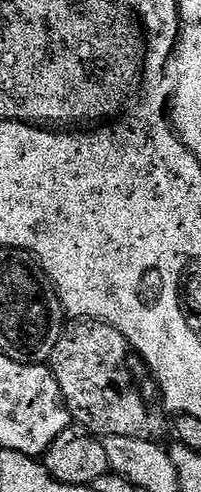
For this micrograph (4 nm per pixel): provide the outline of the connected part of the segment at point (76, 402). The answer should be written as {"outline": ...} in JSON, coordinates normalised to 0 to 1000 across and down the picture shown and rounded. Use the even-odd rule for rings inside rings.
{"outline":[[[378,652],[323,663],[269,709],[249,744],[289,774],[343,846],[403,860],[423,878],[483,888],[647,888],[652,892],[811,894],[816,874],[846,868],[811,833],[771,835],[657,789],[637,756],[647,707],[627,685],[542,657]]]}

